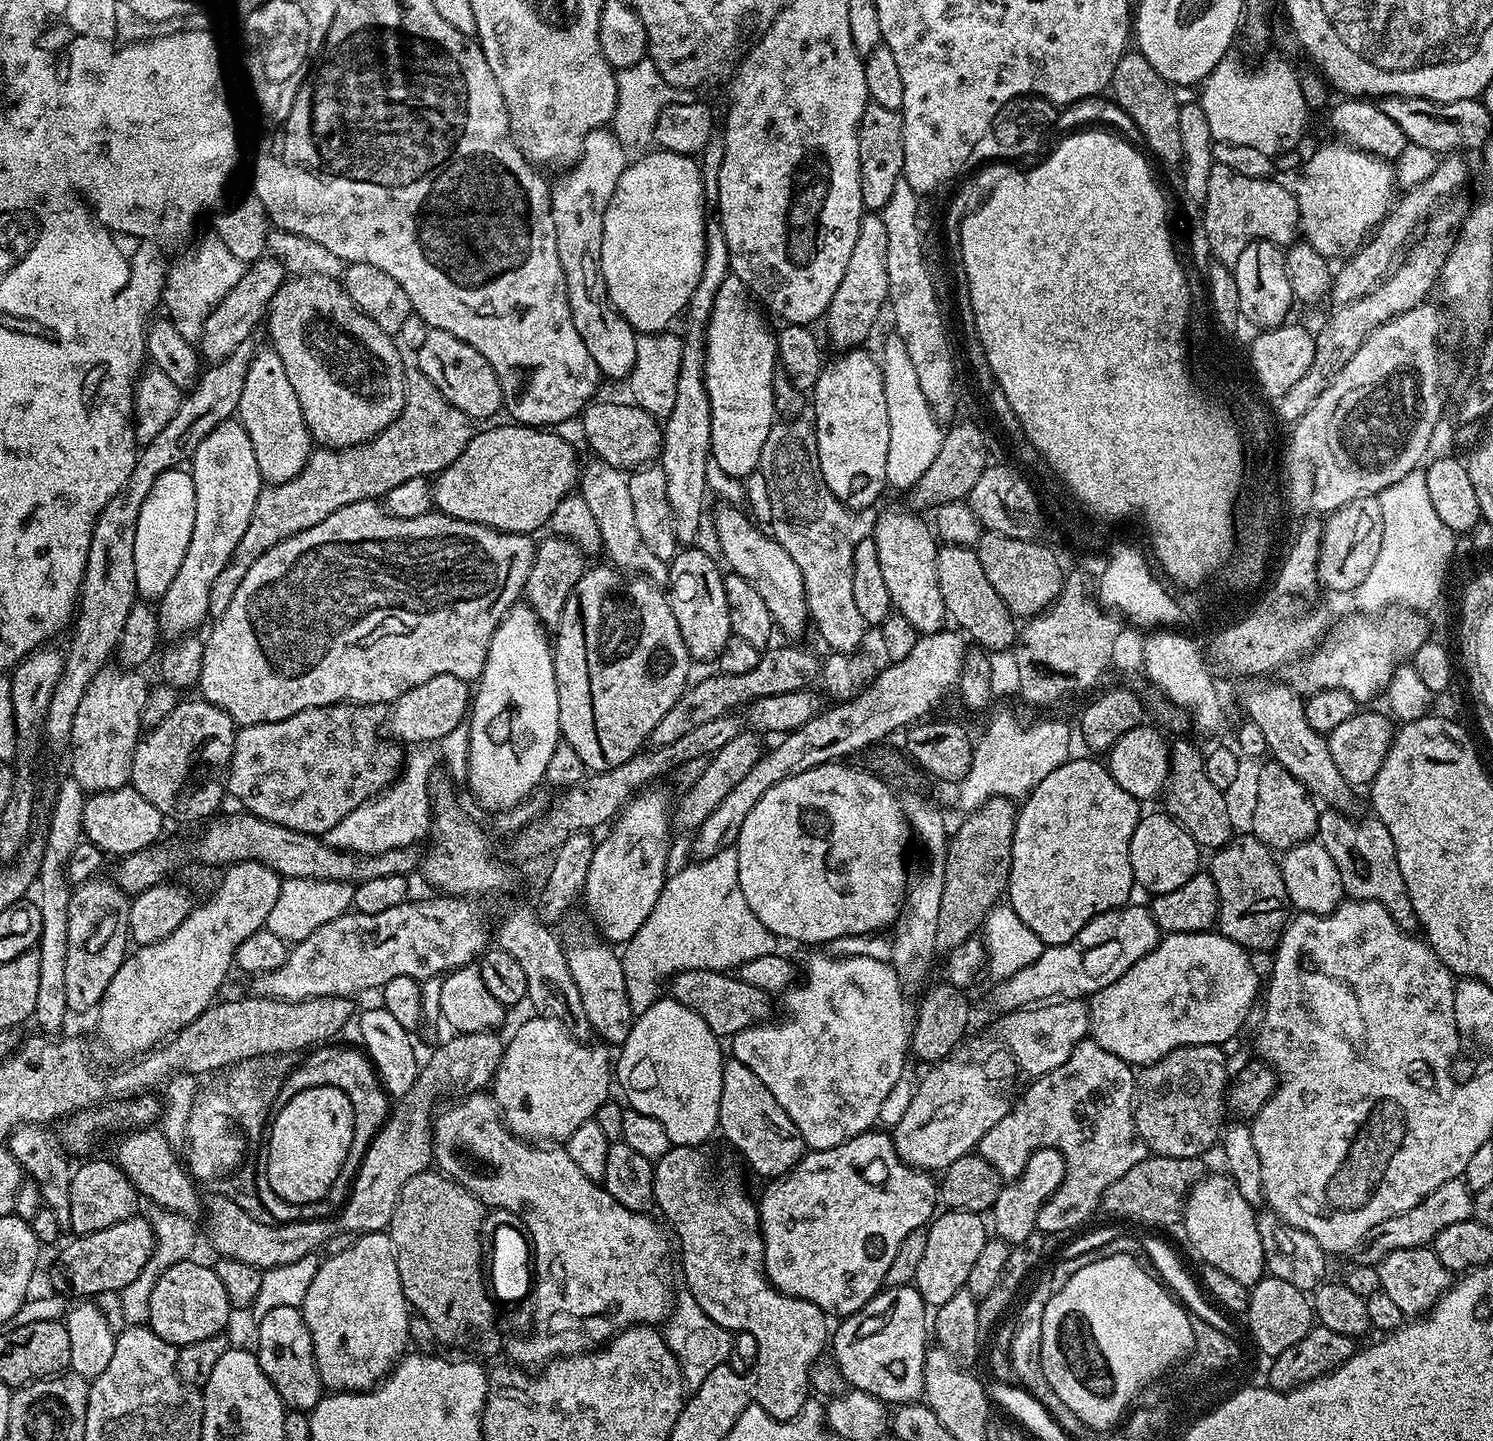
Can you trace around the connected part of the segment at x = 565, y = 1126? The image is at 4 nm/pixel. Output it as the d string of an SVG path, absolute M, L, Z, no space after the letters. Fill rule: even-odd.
M539 1014L531 1017L533 1020L524 1020L516 1028L516 1033L512 1037L507 1037L504 1053L500 1059L500 1064L496 1068L496 1077L492 1079L490 1085L490 1095L496 1102L496 1107L500 1110L500 1115L504 1124L513 1132L515 1136L529 1142L566 1142L570 1138L570 1134L574 1134L574 1130L578 1130L578 1126L582 1126L582 1122L593 1119L595 1117L598 1106L602 1106L610 1098L608 1092L614 1088L614 1064L610 1059L608 1061L609 1049L603 1043L585 1042L580 1040L572 1033L566 1030L566 1026L562 1022L552 1019L551 1016L541 1016Z

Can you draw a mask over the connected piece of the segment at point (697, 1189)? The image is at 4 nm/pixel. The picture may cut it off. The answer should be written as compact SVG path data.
M673 1146L669 1148L666 1154L662 1154L660 1160L654 1164L654 1204L666 1219L672 1223L672 1228L676 1231L676 1240L680 1243L680 1268L684 1271L684 1284L687 1295L694 1298L694 1302L702 1310L702 1314L706 1314L706 1318L710 1318L710 1322L718 1322L718 1326L728 1329L729 1332L735 1334L737 1332L745 1332L746 1334L754 1334L754 1342L758 1342L758 1354L751 1372L747 1373L748 1393L752 1399L752 1403L757 1404L762 1410L766 1410L766 1414L770 1414L770 1418L775 1420L794 1420L800 1415L804 1409L804 1403L810 1398L808 1387L808 1375L810 1374L810 1366L818 1359L818 1357L829 1347L830 1344L830 1323L829 1317L818 1306L814 1306L814 1302L806 1302L802 1298L794 1298L782 1294L768 1280L768 1275L764 1273L764 1237L760 1234L760 1213L757 1205L750 1197L744 1193L744 1188L740 1185L740 1180L736 1176L728 1176L723 1180L722 1177L716 1176L716 1172L712 1169L712 1164L708 1161L708 1156L704 1153L703 1147L697 1146Z

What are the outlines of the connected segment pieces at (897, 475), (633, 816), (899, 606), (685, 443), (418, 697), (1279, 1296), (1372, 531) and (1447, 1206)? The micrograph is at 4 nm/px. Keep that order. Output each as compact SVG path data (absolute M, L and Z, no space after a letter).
M895 334L889 336L884 344L884 360L882 356L886 410L890 418L890 450L886 450L887 487L912 490L937 457L945 429L926 402L922 386L918 386L918 374L914 374L914 366L910 366L910 354L906 354L903 340Z
M644 790L633 796L632 799L620 809L620 815L617 816L615 820L611 821L610 827L603 833L603 835L605 834L604 841L601 839L594 850L594 858L590 861L590 874L586 874L586 882L584 883L584 890L582 893L582 904L585 904L583 907L586 909L587 915L590 917L592 923L596 925L596 931L599 932L601 937L612 946L623 946L627 944L630 938L634 938L634 934L638 932L638 926L642 926L642 922L646 922L646 918L650 916L650 910L654 908L654 902L658 902L658 894L662 894L665 879L670 872L670 867L668 868L668 824L670 828L670 800L668 804L667 798L664 797L662 793L648 791L649 790Z
M892 508L877 518L874 539L878 546L878 562L882 565L882 574L887 588L890 589L893 609L901 612L910 621L910 626L914 626L921 634L941 631L945 627L948 611L942 602L942 590L938 588L938 566L936 565L938 537L930 527L929 521L927 524L922 517L915 516L904 508Z
M720 226L705 227L704 265L692 303L686 309L686 316L692 319L688 333L683 333L681 370L678 375L677 398L672 413L662 424L662 447L658 457L659 467L666 474L666 498L670 500L670 510L674 516L674 534L680 546L695 545L698 526L705 519L704 499L710 493L706 482L706 464L712 455L712 431L710 422L710 398L704 385L704 332L708 329L708 319L712 313L714 300L723 282L730 275L728 246L724 230Z
M438 674L438 678L430 678L430 682L422 682L422 686L414 686L414 690L406 690L391 705L392 717L387 717L386 724L392 727L391 735L401 745L428 744L444 739L450 730L465 723L470 712L470 684L462 678L454 678L454 674Z
M1265 1274L1258 1283L1251 1285L1246 1319L1248 1328L1252 1331L1253 1342L1268 1358L1282 1354L1282 1350L1290 1350L1294 1342L1302 1342L1302 1338L1306 1338L1308 1331L1314 1326L1309 1293L1269 1274Z
M1375 495L1359 496L1349 504L1343 504L1323 521L1324 533L1318 554L1318 581L1332 592L1355 593L1356 587L1363 582L1366 574L1370 574L1374 566L1374 558L1378 558L1378 550L1382 550L1382 506Z
M1463 1178L1442 1182L1442 1186L1438 1186L1438 1190L1430 1190L1430 1194L1426 1194L1426 1198L1418 1202L1418 1206L1413 1206L1411 1210L1406 1210L1394 1218L1386 1218L1386 1222L1376 1227L1376 1231L1355 1249L1355 1263L1379 1266L1394 1250L1429 1247L1435 1236L1446 1230L1446 1226L1454 1226L1454 1222L1473 1219L1473 1195L1472 1189Z

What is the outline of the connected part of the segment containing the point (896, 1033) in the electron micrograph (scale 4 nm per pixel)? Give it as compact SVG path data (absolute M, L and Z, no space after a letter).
M824 950L813 952L816 953L805 962L804 968L802 964L802 979L798 986L793 986L783 993L784 1017L777 1024L763 1022L744 1029L731 1037L730 1044L732 1044L731 1055L734 1059L742 1062L742 1066L750 1066L750 1070L754 1070L758 1078L762 1078L762 1086L766 1086L766 1090L770 1090L770 1094L778 1098L778 1106L782 1106L782 1110L790 1114L790 1122L798 1126L798 1134L802 1134L805 1145L811 1151L817 1152L818 1150L830 1150L858 1134L869 1131L875 1125L872 1123L879 1118L880 1111L883 1110L884 1103L888 1100L888 1095L895 1090L896 1083L899 1082L900 1075L904 1072L904 1058L908 1058L910 1054L910 1024L909 1021L904 1021L907 1016L909 1019L910 1008L908 1012L907 1006L904 1005L906 995L900 987L898 974L887 959L875 960L872 956L856 956L857 954L836 954L832 957L827 956Z

